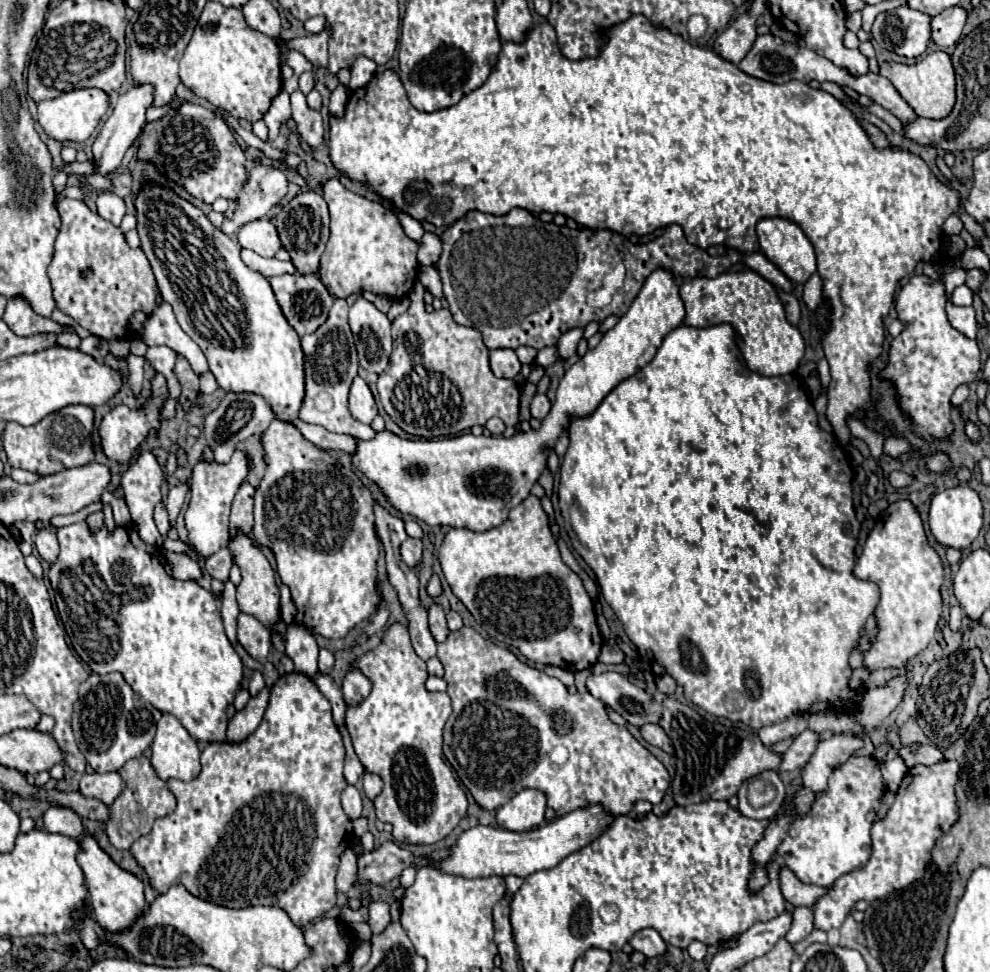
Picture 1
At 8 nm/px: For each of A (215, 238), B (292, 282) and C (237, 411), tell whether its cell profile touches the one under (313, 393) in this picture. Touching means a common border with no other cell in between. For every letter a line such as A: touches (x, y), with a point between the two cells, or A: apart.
A: touches (304, 376)
B: touches (323, 322)
C: apart

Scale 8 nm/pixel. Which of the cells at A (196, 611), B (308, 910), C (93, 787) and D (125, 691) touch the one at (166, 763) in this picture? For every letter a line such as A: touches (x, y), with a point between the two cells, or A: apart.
A: touches (182, 725)
B: touches (194, 777)
C: apart
D: touches (155, 730)

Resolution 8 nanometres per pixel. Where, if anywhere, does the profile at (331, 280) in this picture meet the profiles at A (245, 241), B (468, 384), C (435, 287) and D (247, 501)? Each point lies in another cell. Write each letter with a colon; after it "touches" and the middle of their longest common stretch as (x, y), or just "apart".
A: apart
B: touches (413, 288)
C: touches (417, 273)
D: apart

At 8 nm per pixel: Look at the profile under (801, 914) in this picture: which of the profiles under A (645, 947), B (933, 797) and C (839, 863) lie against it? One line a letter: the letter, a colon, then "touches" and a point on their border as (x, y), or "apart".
A: apart
B: touches (813, 917)
C: apart

